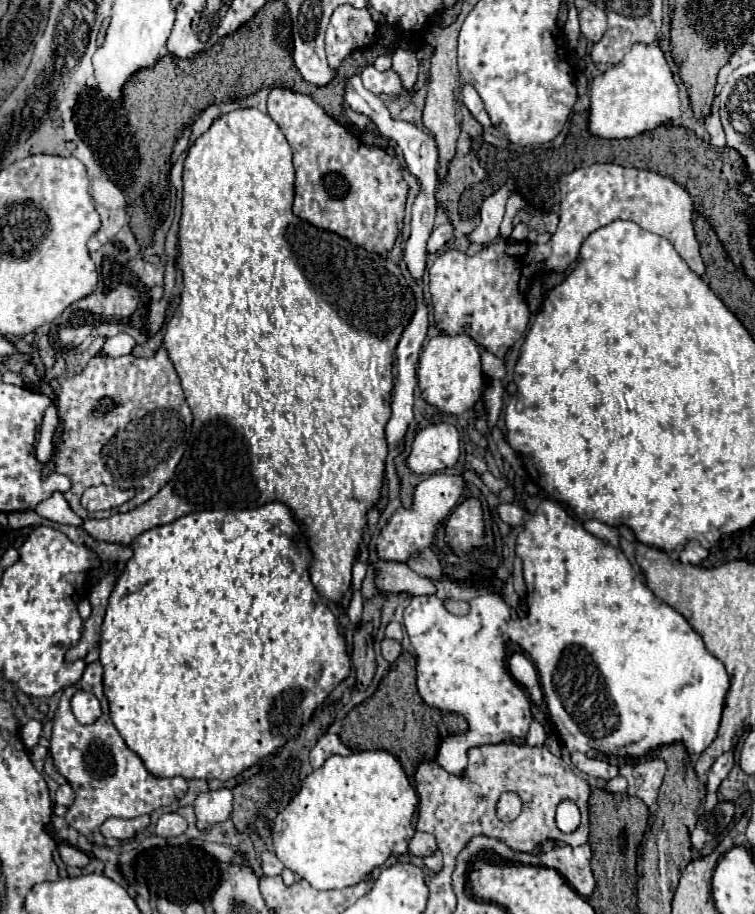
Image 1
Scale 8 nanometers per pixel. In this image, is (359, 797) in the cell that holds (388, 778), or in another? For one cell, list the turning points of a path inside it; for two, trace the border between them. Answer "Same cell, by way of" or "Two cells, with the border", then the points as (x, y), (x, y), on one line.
Same cell, by way of (366, 787)

